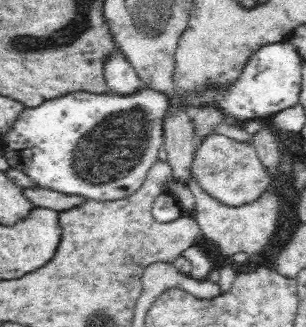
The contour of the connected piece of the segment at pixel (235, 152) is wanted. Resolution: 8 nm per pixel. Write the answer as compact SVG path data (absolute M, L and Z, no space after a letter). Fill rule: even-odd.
M208 134L197 147L191 167L208 195L224 205L238 207L256 201L266 190L271 190L272 174L262 164L253 144L236 141L222 134Z

